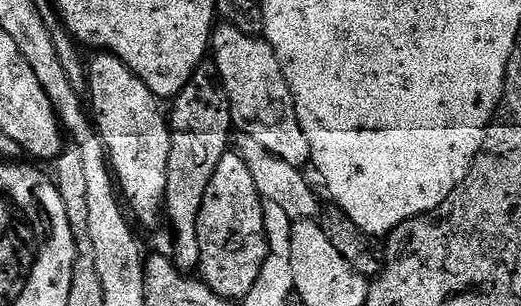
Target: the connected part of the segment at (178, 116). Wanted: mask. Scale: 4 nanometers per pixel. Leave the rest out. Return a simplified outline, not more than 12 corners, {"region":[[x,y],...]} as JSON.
{"region":[[200,63],[169,107],[163,194],[175,268],[201,261],[197,217],[229,150],[229,93]]}

